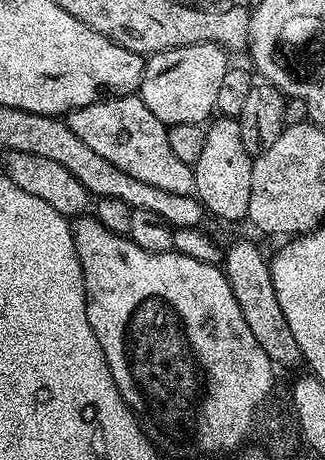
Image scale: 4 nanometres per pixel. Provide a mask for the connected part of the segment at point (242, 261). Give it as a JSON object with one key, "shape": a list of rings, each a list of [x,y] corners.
{"shape":[[[239,239],[231,248],[226,248],[221,266],[229,281],[229,289],[233,289],[233,297],[237,297],[237,305],[241,305],[241,317],[245,317],[245,325],[249,325],[257,345],[265,349],[276,368],[291,367],[295,362],[298,364],[303,354],[297,345],[297,337],[293,337],[293,329],[289,329],[289,321],[285,321],[281,301],[277,301],[277,289],[273,289],[268,256],[259,252],[257,244],[250,243],[247,239]]]}

